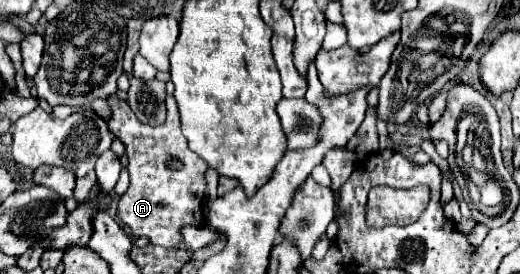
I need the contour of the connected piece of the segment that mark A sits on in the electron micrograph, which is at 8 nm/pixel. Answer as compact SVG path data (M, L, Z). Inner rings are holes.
M116 95L108 97L108 105L112 109L112 119L108 127L114 137L118 137L126 145L126 155L130 159L128 173L130 173L130 187L118 201L116 219L120 225L128 227L132 237L148 235L150 243L176 249L182 241L180 227L194 225L198 227L204 221L204 203L206 203L206 179L204 171L208 165L188 149L188 141L180 131L180 117L178 107L172 95L168 95L168 117L166 123L160 127L148 127L136 119L132 109L126 101L118 99ZM170 159L182 163L182 169L170 171L166 165Z

